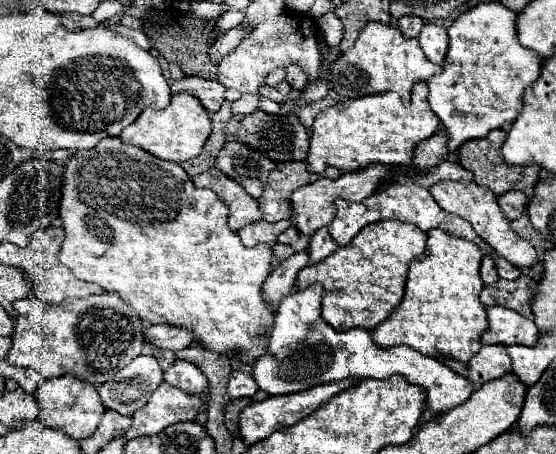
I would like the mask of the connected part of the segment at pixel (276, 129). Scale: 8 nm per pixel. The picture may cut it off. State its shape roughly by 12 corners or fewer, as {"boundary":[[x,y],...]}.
{"boundary":[[263,110],[245,116],[237,142],[273,162],[305,160],[307,128]]}

